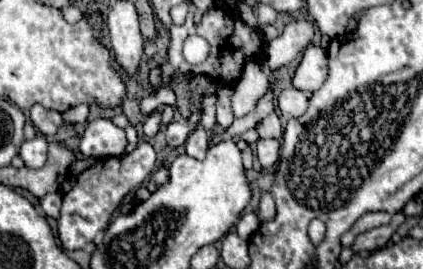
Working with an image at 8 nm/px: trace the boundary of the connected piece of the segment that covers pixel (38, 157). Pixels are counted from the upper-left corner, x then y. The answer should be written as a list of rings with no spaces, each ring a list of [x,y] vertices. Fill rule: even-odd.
[[[35,137],[21,145],[21,159],[27,167],[43,167],[47,161],[47,139]]]

